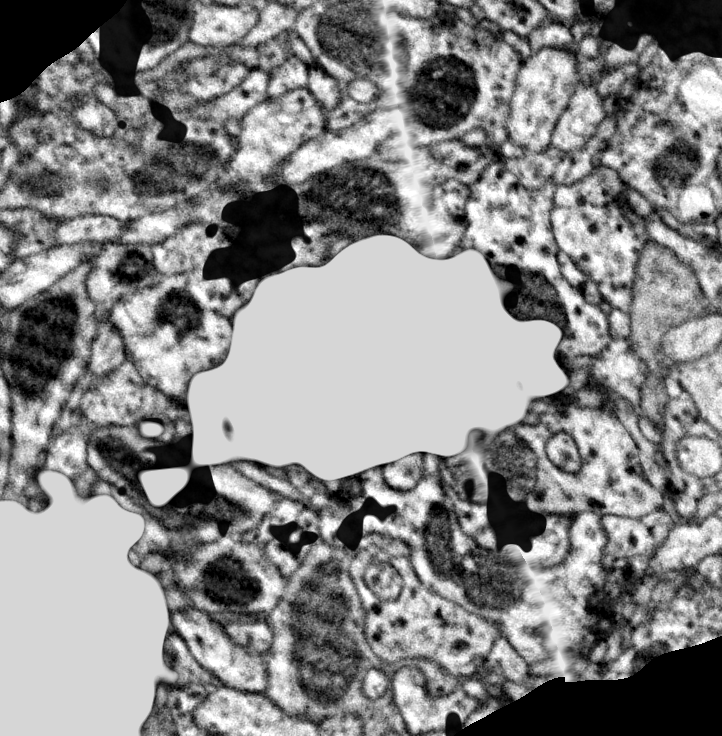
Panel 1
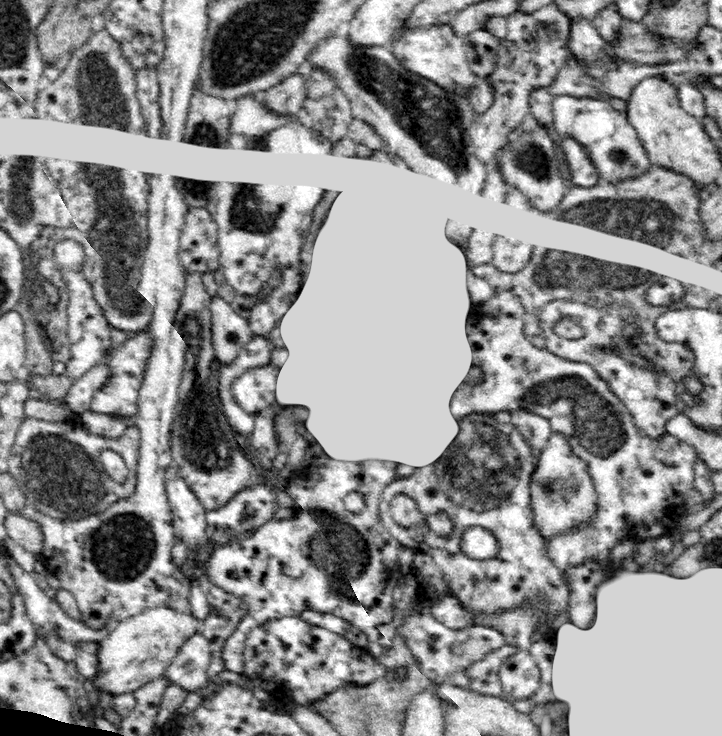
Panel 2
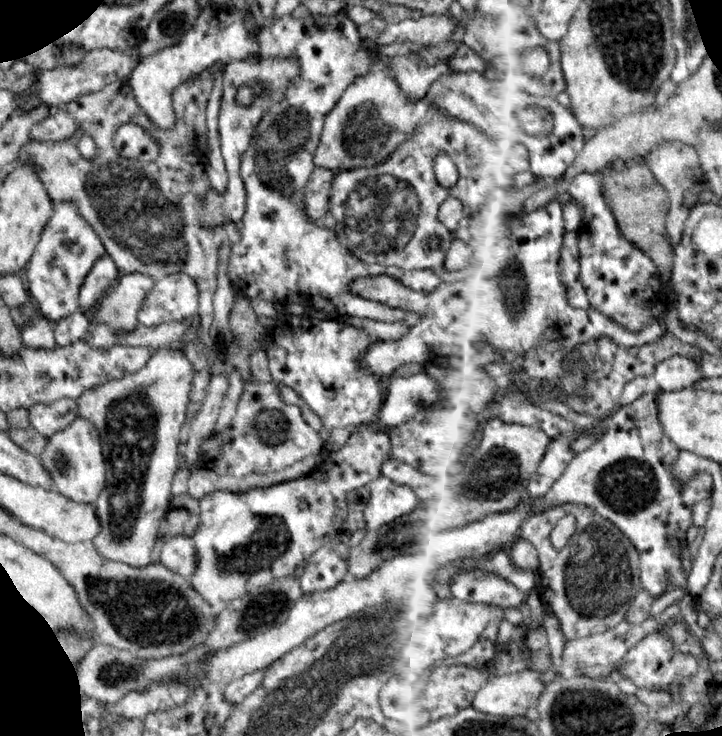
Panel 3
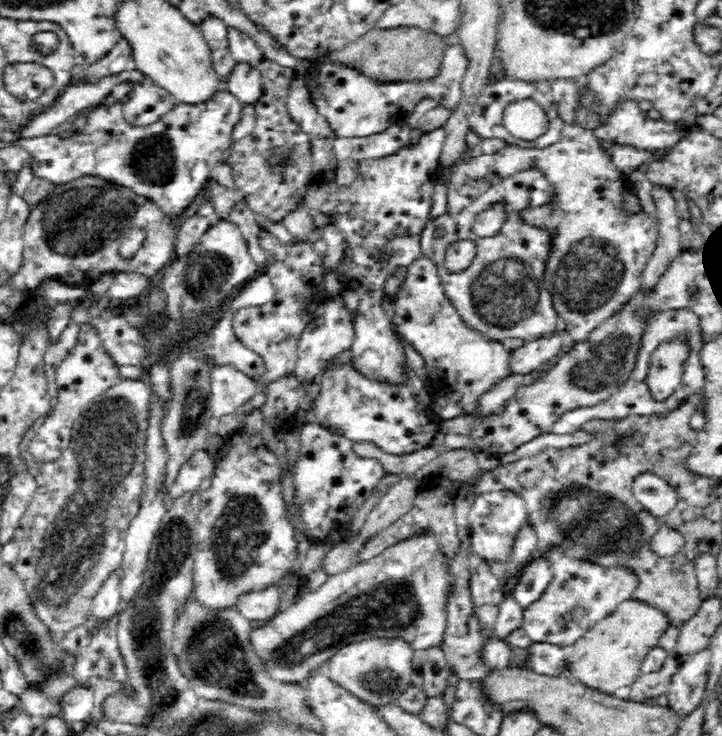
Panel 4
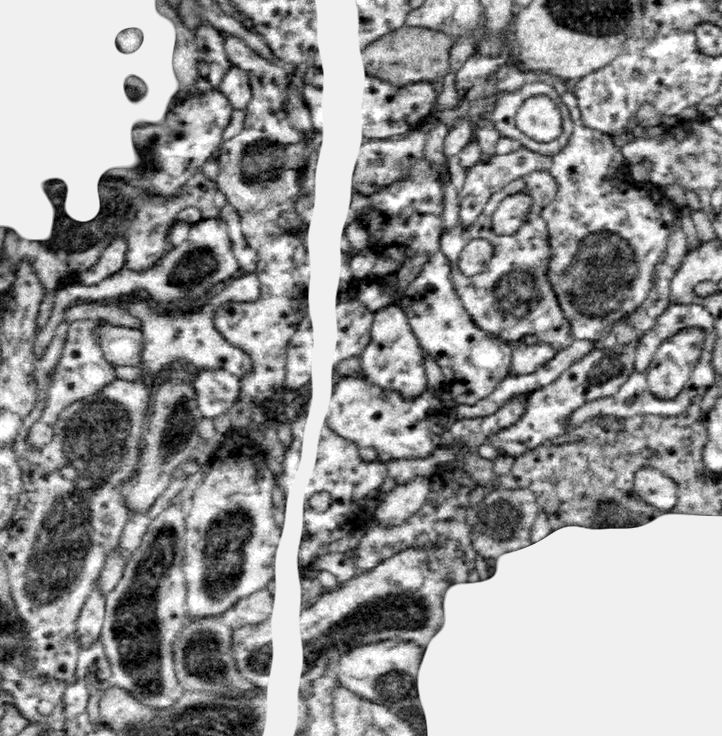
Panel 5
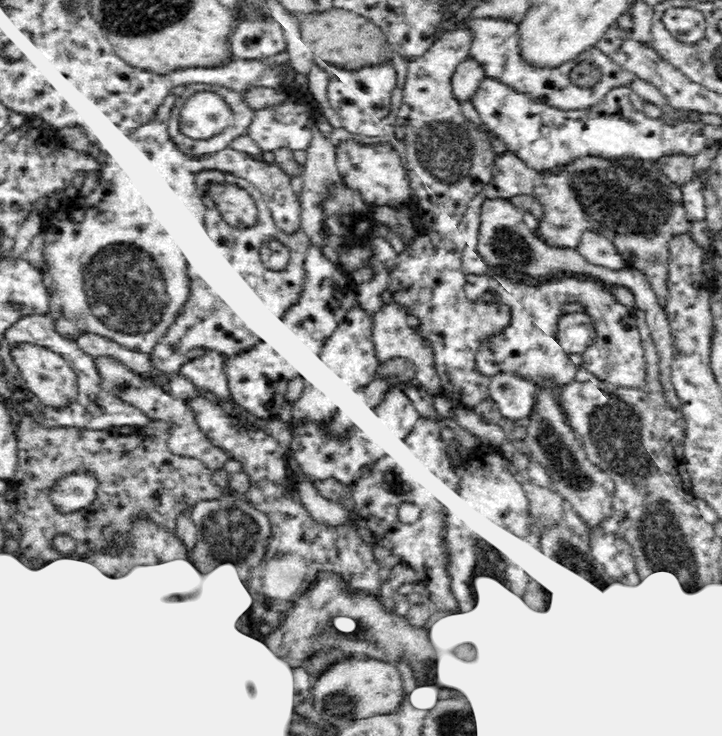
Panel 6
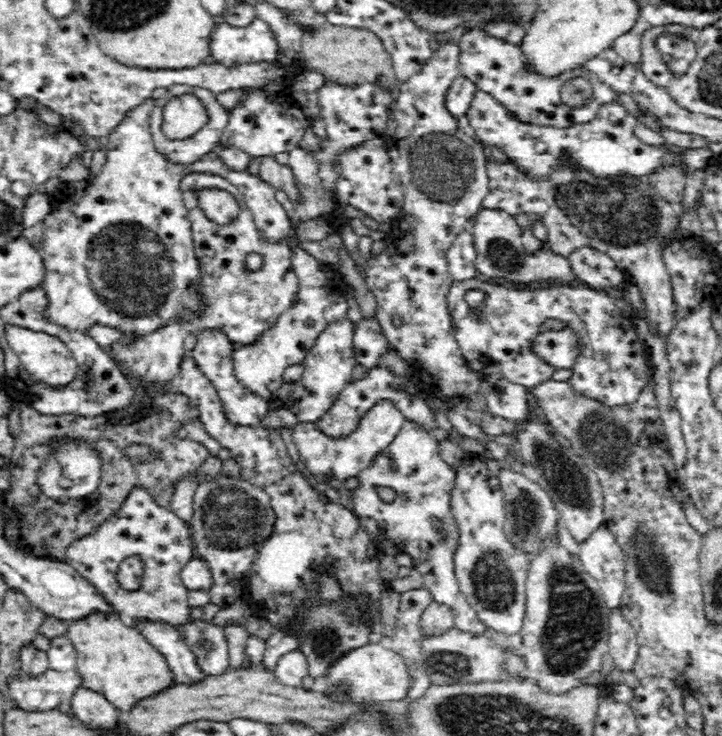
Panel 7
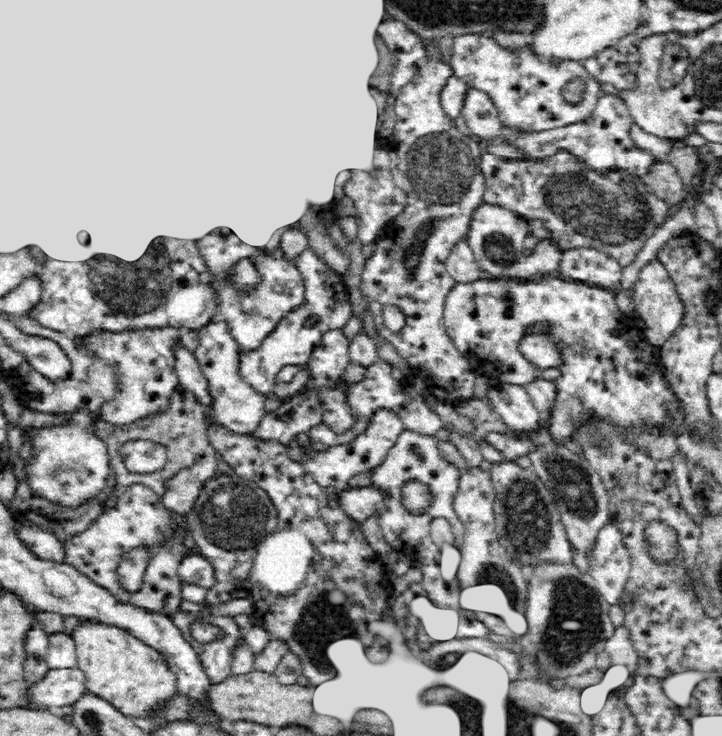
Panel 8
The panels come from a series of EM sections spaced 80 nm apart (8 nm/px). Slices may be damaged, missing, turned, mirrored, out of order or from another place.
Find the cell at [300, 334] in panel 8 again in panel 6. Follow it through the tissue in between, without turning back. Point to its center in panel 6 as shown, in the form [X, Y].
[258, 381]

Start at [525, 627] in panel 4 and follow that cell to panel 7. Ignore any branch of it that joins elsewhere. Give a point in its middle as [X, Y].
[156, 535]

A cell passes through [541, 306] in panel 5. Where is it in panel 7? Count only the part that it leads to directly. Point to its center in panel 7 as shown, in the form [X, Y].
[241, 303]

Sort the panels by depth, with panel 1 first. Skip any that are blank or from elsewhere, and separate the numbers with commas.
1, 2, 3, 4, 5, 6, 7, 8

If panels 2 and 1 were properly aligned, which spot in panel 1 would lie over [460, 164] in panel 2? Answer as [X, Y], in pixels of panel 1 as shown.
[219, 511]

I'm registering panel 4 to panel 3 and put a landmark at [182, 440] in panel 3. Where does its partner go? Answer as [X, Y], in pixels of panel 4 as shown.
[361, 558]

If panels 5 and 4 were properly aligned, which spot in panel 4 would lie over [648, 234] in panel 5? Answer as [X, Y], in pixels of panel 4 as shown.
[641, 234]

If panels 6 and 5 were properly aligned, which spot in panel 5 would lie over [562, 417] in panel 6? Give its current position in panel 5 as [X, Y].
[160, 416]

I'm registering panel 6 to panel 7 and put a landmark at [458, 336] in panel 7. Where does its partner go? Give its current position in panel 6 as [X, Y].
[472, 335]

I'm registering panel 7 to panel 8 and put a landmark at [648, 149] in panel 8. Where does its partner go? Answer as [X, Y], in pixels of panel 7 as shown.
[648, 149]

